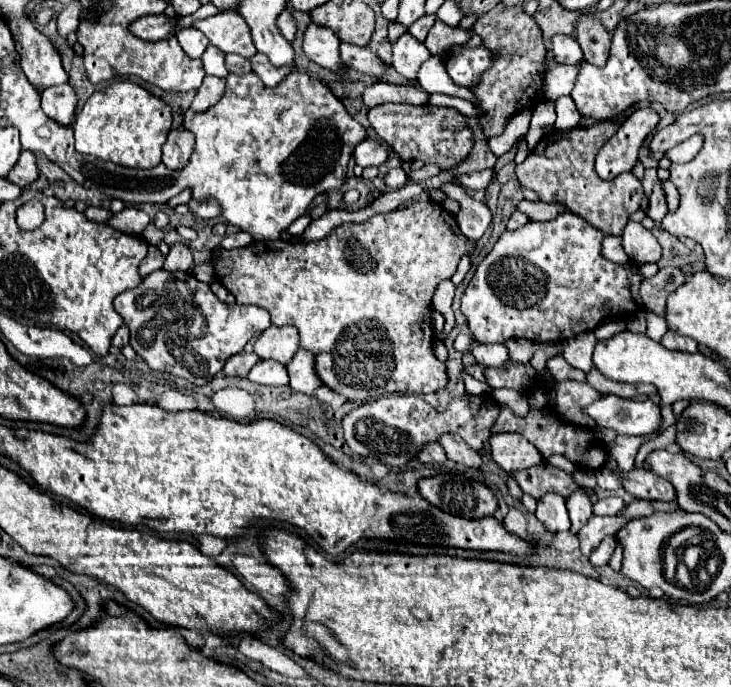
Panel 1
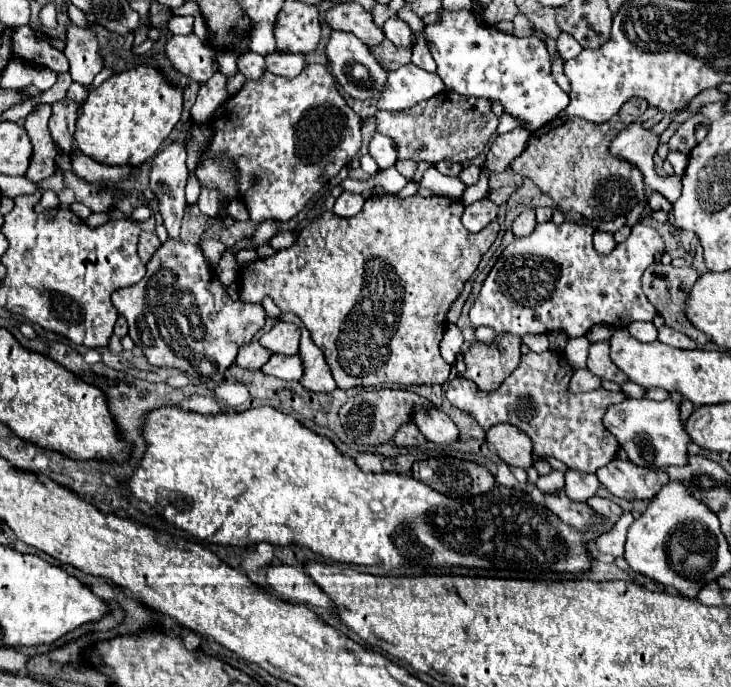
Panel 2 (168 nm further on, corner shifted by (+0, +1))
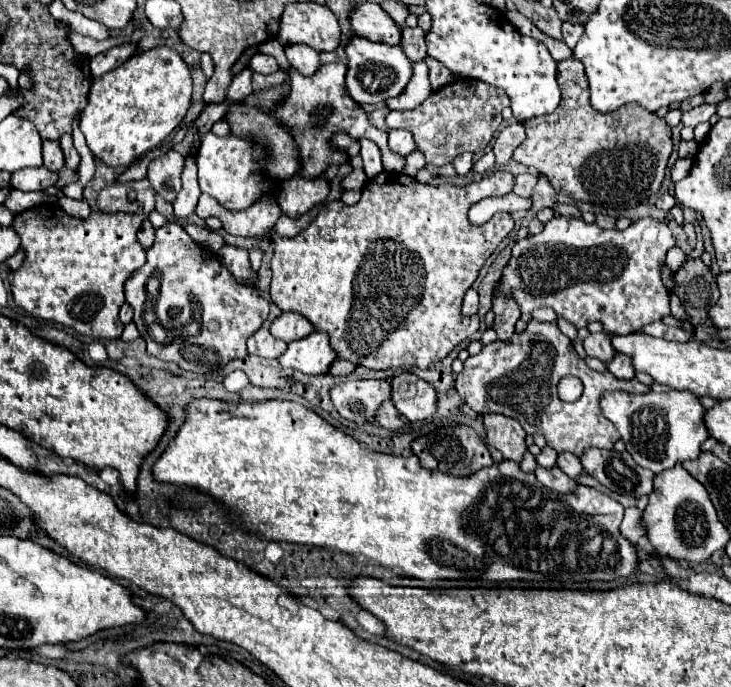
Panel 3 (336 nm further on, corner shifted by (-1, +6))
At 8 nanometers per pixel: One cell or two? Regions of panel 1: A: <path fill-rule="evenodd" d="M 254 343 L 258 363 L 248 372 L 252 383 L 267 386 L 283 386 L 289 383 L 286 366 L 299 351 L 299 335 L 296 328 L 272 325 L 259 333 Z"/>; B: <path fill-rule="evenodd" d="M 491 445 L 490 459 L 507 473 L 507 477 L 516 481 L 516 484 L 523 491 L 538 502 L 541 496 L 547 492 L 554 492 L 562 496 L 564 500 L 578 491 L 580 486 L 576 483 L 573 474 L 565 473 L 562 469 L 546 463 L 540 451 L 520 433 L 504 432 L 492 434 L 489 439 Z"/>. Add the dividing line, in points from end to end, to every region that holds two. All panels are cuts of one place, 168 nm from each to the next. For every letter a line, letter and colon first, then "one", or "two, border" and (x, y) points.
A: two, border (259, 360), (272, 358), (285, 366)
B: two, border (543, 459), (537, 464), (522, 470), (510, 471), (507, 474)

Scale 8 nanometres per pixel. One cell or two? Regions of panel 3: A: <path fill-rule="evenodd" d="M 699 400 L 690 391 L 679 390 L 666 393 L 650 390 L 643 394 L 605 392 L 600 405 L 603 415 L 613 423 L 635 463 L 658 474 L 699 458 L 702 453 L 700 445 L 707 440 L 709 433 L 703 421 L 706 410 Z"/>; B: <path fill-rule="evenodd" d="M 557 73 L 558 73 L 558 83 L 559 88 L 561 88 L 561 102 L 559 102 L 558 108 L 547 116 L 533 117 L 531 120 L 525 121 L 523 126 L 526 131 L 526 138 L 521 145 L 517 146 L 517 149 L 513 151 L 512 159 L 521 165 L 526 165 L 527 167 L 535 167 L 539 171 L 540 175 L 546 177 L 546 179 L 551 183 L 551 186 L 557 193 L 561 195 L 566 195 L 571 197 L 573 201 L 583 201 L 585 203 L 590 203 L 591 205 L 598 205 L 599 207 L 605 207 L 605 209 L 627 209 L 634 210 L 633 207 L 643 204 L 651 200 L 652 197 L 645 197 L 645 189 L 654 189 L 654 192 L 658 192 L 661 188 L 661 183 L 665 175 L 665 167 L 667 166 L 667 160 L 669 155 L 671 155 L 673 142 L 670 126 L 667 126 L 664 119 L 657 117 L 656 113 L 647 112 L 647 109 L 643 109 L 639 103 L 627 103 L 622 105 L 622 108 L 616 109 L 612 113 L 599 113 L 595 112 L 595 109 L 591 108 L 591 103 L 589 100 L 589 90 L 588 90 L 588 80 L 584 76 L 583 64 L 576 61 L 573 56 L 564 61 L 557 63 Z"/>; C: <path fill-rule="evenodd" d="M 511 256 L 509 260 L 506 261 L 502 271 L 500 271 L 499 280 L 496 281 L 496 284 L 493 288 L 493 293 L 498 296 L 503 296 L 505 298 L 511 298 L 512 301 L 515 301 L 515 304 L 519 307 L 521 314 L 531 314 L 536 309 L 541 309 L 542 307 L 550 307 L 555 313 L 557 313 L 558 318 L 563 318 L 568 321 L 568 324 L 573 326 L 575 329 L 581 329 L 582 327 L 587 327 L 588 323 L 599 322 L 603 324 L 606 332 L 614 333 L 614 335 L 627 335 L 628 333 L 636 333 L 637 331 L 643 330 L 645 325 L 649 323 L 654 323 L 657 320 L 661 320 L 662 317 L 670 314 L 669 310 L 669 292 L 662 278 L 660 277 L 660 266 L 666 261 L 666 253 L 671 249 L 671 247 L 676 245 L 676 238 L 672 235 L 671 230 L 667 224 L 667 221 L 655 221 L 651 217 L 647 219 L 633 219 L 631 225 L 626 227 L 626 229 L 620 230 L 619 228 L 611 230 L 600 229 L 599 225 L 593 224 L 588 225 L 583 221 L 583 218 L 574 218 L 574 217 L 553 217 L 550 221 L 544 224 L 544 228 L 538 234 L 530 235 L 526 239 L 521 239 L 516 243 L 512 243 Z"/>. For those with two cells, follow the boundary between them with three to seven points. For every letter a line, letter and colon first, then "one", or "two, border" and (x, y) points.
A: one
B: one
C: one

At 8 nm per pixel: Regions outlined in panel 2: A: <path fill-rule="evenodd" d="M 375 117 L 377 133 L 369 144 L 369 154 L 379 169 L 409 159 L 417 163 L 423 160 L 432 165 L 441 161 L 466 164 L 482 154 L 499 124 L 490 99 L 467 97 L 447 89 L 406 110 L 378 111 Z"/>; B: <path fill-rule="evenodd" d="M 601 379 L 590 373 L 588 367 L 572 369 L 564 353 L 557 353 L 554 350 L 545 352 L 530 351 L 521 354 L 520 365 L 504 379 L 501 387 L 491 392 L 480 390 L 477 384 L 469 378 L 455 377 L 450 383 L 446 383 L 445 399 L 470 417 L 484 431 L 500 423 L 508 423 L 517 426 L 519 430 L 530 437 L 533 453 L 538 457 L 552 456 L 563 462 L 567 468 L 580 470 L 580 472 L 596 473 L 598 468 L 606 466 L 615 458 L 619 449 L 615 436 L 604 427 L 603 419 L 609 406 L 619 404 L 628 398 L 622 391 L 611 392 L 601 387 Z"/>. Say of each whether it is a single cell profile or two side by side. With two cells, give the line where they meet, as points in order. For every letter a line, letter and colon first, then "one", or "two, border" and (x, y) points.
A: two, border (377, 133), (388, 135), (394, 141), (397, 146), (398, 160)
B: two, border (575, 370), (567, 384), (567, 389), (570, 392), (578, 393), (601, 387)

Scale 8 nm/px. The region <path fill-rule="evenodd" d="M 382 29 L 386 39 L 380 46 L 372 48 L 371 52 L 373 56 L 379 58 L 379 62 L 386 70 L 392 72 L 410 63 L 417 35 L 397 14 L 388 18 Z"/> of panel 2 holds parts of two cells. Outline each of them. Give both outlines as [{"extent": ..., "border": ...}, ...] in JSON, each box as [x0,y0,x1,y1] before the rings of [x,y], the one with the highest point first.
[{"extent":[382,14,415,48],"border":[[[397,14],[388,18],[382,26],[387,40],[391,40],[396,47],[410,48],[413,35],[415,34],[411,26],[404,22]]]},{"extent":[371,33,416,72],"border":[[[416,33],[413,35],[410,48],[396,47],[391,40],[385,39],[380,46],[372,48],[371,52],[373,53],[373,56],[379,58],[379,62],[381,62],[386,70],[392,72],[394,70],[398,70],[398,68],[405,64],[410,63],[411,54],[416,42]]]}]

